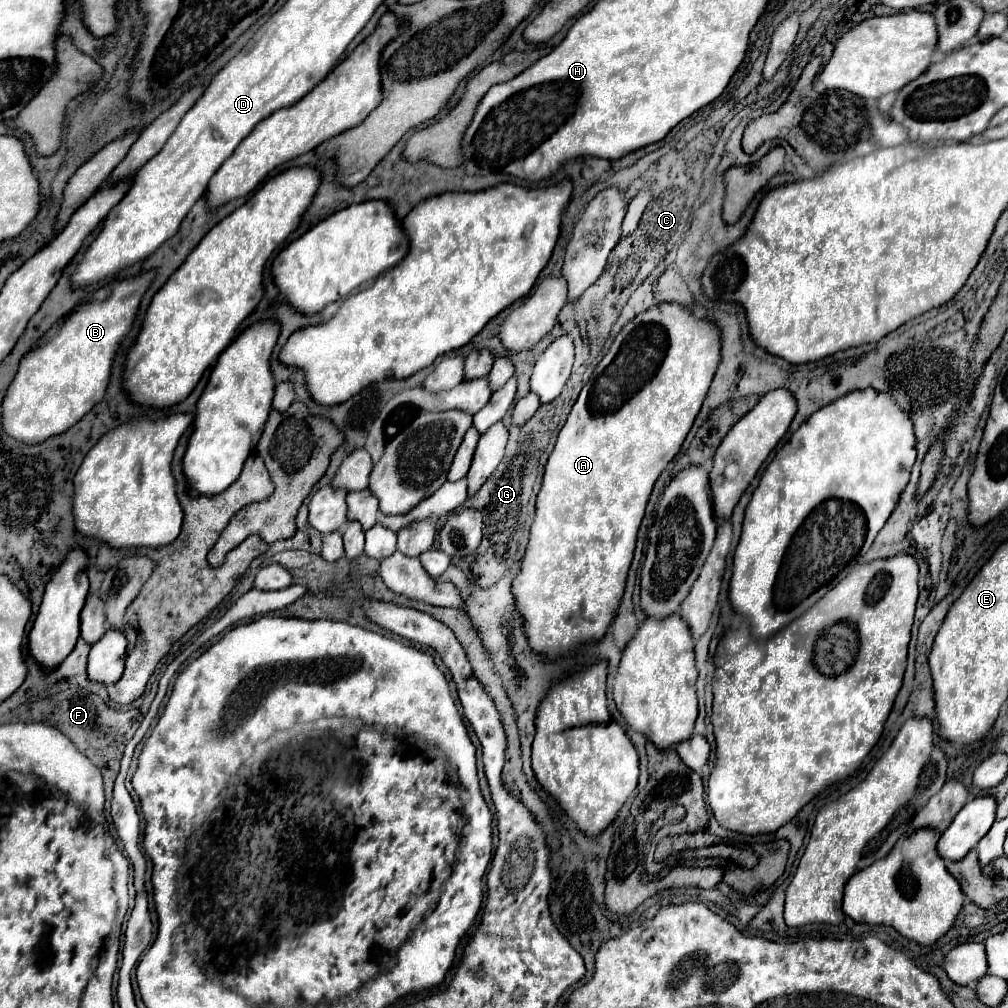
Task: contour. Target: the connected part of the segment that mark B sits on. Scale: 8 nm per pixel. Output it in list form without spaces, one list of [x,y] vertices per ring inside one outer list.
[[[153,272],[139,274],[123,282],[111,282],[91,292],[85,304],[81,304],[73,314],[65,318],[55,338],[51,338],[43,346],[35,346],[23,356],[19,370],[3,398],[3,432],[5,434],[11,434],[11,438],[15,438],[17,442],[45,442],[47,438],[55,434],[63,434],[71,426],[75,426],[75,422],[79,422],[103,398],[107,382],[109,382],[109,374],[111,374],[113,356],[119,348],[121,338],[131,330],[139,302],[145,290],[149,288],[153,276],[155,276]]]

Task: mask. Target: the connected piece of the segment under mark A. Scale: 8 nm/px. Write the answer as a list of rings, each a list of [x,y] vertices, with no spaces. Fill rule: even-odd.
[[[659,304],[659,306],[651,308],[649,312],[639,314],[627,326],[623,326],[623,330],[617,334],[615,342],[611,344],[609,352],[603,356],[603,360],[595,368],[591,380],[583,386],[565,426],[561,428],[561,432],[557,436],[557,444],[547,460],[543,484],[537,494],[537,506],[535,506],[535,518],[533,518],[531,532],[529,532],[529,542],[527,542],[523,560],[521,560],[519,574],[515,576],[513,588],[511,588],[511,594],[515,598],[515,610],[523,618],[523,634],[527,634],[527,644],[531,646],[531,650],[535,654],[543,654],[543,658],[563,658],[565,654],[581,648],[583,644],[599,642],[607,634],[609,626],[613,624],[613,620],[617,616],[617,610],[619,610],[625,586],[627,586],[627,572],[629,572],[629,566],[633,560],[639,524],[645,516],[645,506],[647,506],[649,494],[653,490],[653,484],[659,478],[659,474],[665,470],[665,466],[675,458],[685,436],[689,434],[693,420],[699,414],[703,398],[709,390],[713,374],[717,370],[717,364],[719,364],[719,330],[709,322],[695,320],[687,310],[683,310],[677,304]]]

